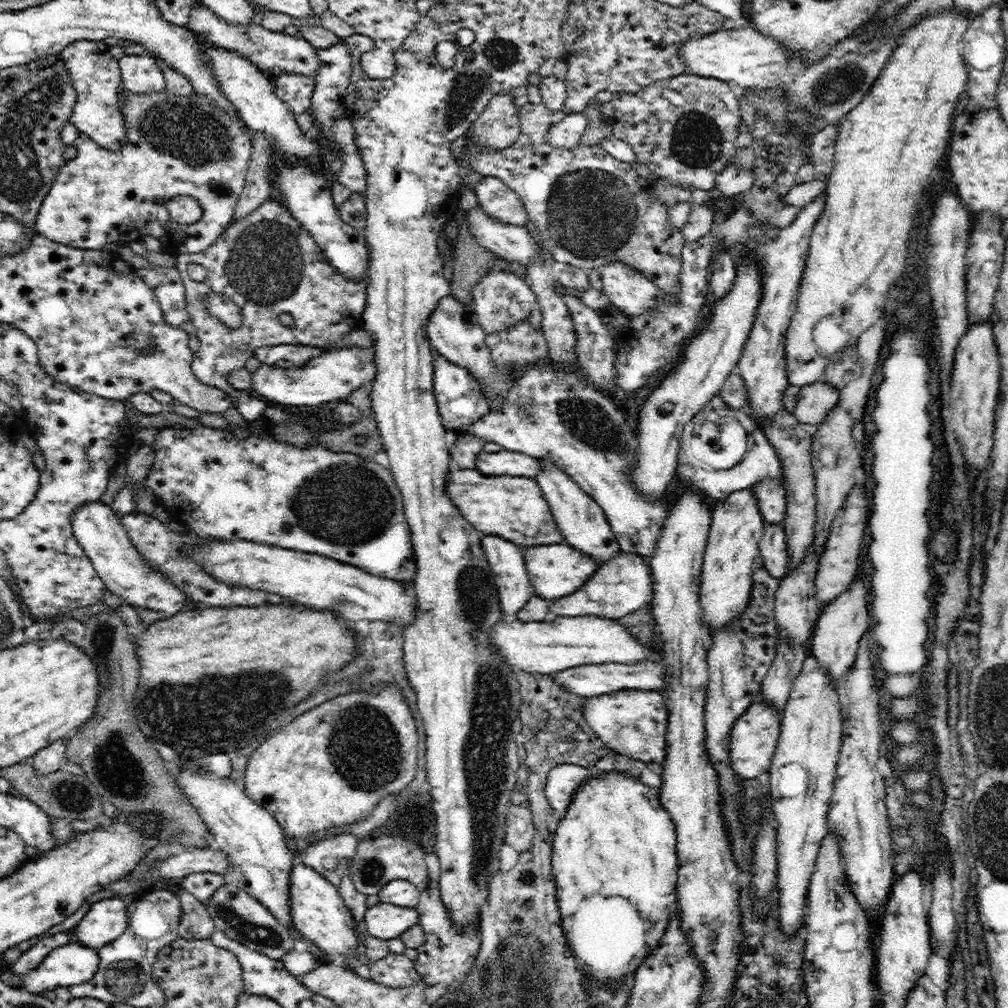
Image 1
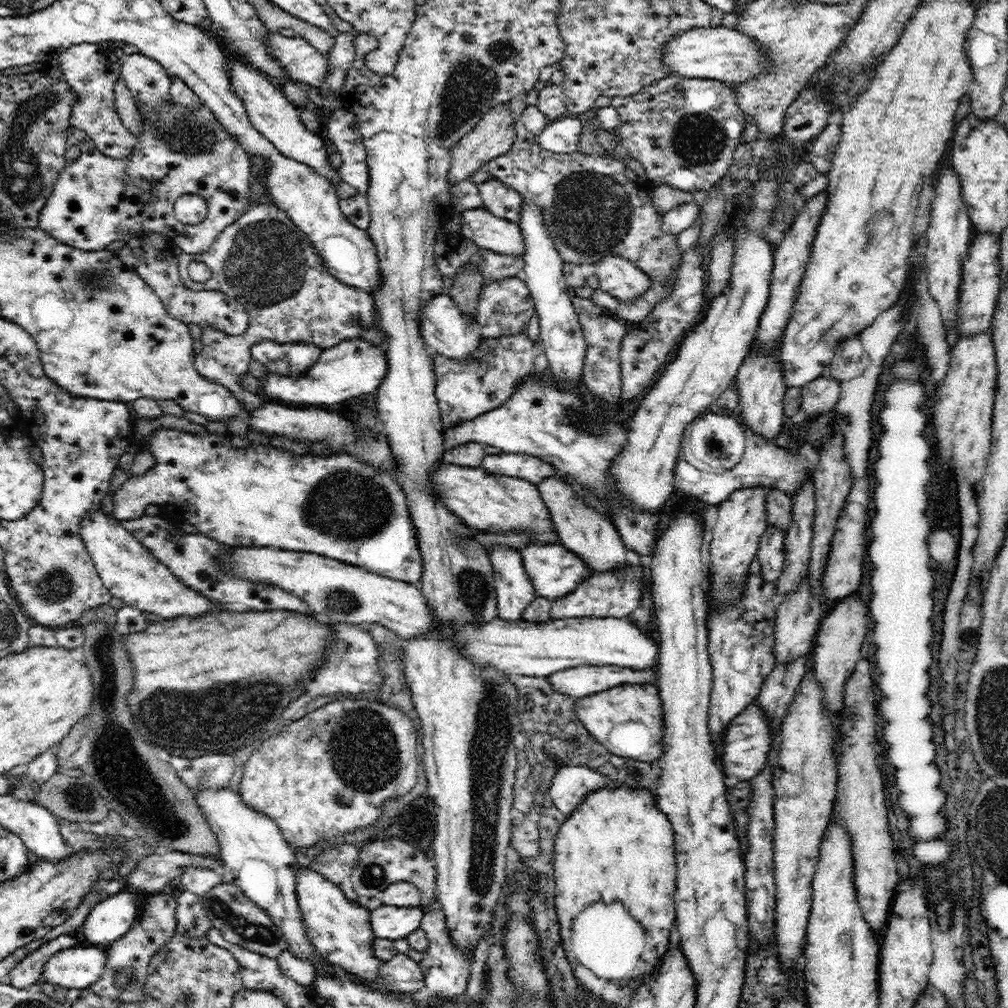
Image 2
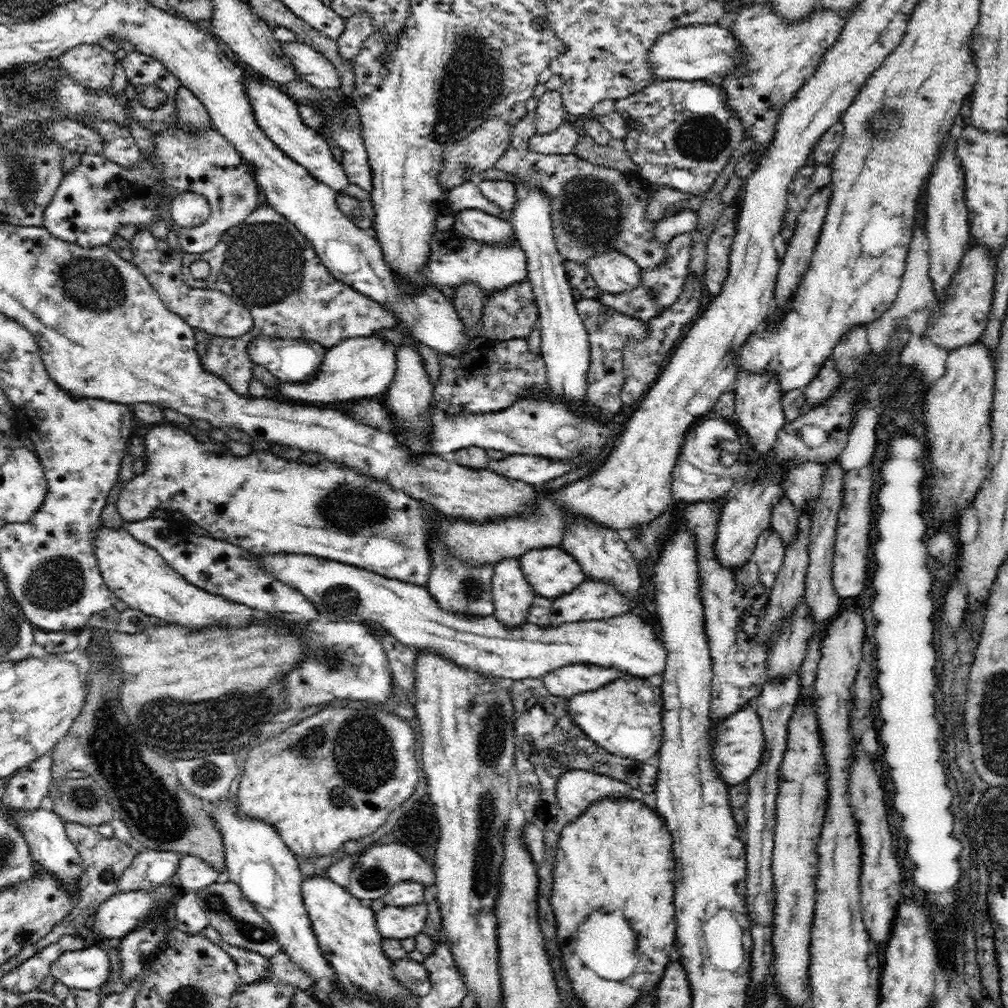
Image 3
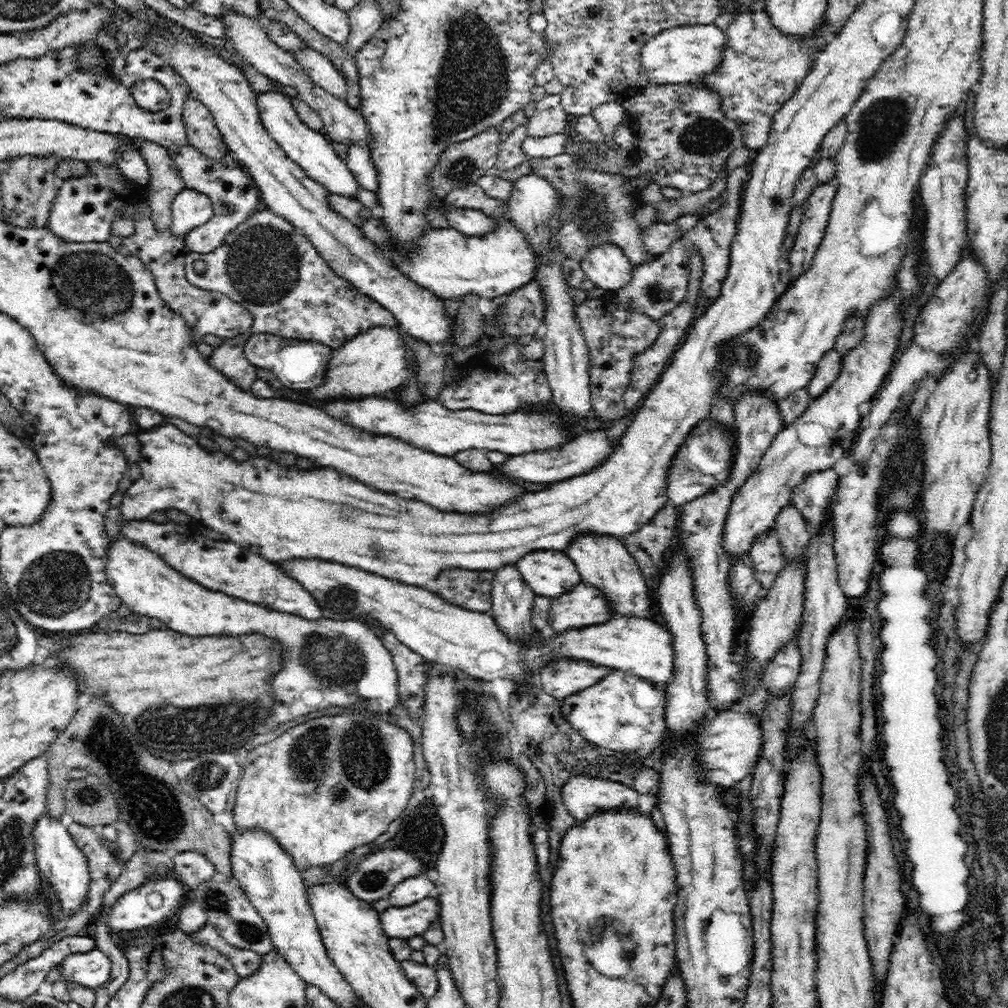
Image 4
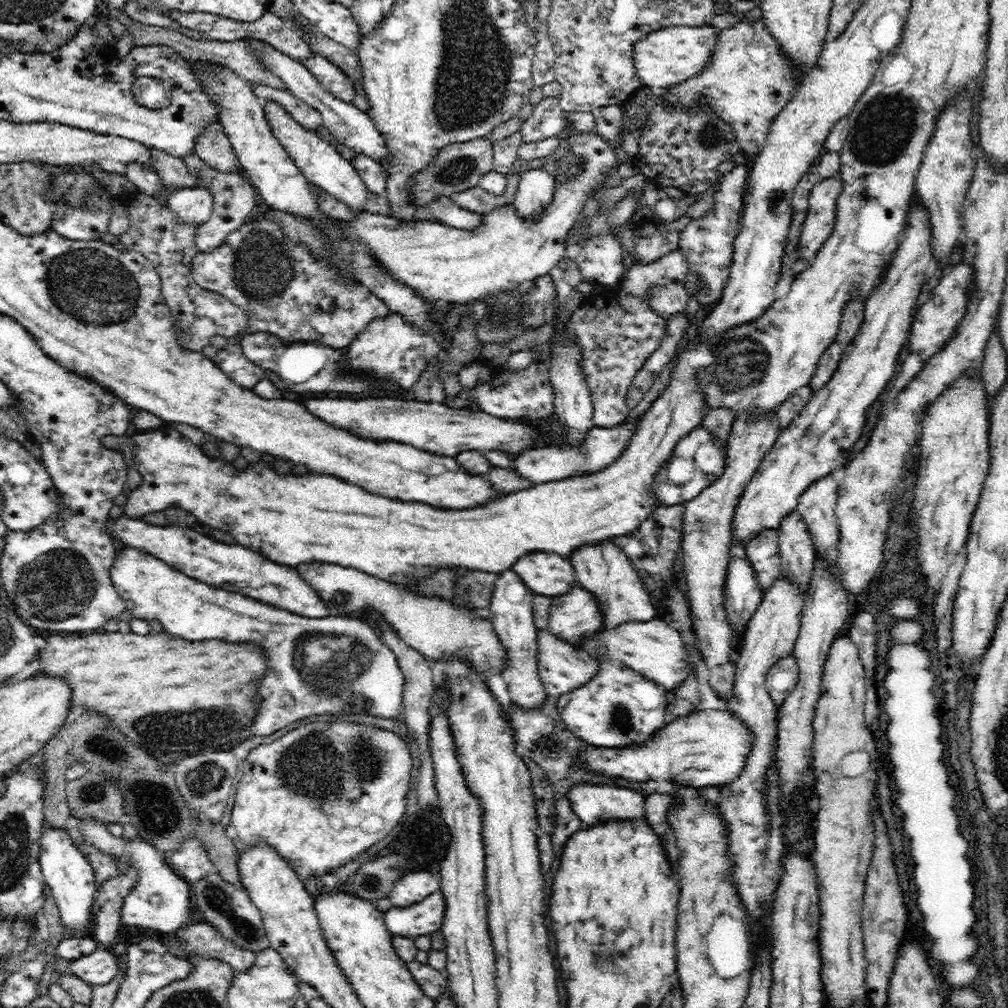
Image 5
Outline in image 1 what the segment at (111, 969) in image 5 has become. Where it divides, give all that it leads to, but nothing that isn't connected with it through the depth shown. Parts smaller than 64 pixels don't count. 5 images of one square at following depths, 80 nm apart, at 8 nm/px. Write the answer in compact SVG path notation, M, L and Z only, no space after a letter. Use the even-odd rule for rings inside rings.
M77 943L64 944L58 948L53 948L52 952L45 956L44 960L31 970L26 972L24 976L15 976L11 967L6 971L14 976L13 981L10 985L12 987L20 987L26 991L32 993L43 994L46 990L55 990L58 987L71 987L73 984L82 984L86 980L92 980L98 970L98 964L100 962L100 957L98 956L98 951L93 948L85 947L84 945Z

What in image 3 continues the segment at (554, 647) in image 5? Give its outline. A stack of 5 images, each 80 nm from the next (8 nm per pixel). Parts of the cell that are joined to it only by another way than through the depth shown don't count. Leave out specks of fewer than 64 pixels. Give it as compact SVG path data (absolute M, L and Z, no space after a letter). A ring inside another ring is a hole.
M578 663L573 665L566 665L557 668L554 671L547 672L541 679L544 681L545 687L550 694L554 696L563 696L564 698L571 698L583 692L597 691L605 684L611 683L616 679L620 679L622 675L632 675L629 672L618 670L616 667L601 667L597 664Z

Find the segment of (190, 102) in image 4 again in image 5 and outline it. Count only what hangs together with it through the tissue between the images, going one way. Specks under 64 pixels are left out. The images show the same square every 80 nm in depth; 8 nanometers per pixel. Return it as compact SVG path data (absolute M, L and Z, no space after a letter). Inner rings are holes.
M210 124L194 143L195 153L218 172L243 172L222 125Z

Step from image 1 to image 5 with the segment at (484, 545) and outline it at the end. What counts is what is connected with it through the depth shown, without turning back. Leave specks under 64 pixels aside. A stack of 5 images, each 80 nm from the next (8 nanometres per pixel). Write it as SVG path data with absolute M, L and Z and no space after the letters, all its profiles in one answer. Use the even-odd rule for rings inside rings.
M506 570L506 572L498 573L498 580L494 580L494 590L492 592L492 600L486 612L491 620L494 632L498 635L500 642L506 649L507 663L501 672L501 676L508 684L510 700L516 706L530 710L530 708L538 708L540 704L546 702L548 693L544 689L538 670L538 629L534 622L533 616L533 598L535 592L524 586L524 582L520 580L520 576L514 570Z

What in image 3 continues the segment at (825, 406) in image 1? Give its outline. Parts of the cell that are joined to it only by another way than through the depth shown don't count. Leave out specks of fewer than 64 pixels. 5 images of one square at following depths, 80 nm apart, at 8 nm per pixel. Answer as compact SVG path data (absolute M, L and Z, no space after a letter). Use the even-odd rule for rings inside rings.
M830 356L825 360L818 376L806 385L805 398L811 407L822 404L840 386L842 376L834 365L834 357Z

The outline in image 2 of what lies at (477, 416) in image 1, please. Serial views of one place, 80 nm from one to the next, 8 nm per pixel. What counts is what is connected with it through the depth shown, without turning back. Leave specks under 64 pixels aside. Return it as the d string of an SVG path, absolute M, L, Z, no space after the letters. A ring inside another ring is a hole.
M528 332L499 338L483 337L475 355L468 361L454 360L431 351L435 369L435 395L443 425L448 428L503 406L514 388L528 376L544 377L549 362L540 342L532 342Z

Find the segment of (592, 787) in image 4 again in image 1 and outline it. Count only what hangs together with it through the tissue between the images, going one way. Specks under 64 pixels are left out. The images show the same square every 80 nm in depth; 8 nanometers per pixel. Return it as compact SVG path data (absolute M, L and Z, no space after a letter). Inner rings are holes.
M560 764L552 768L545 785L545 795L558 814L565 814L572 796L595 775L576 764Z

